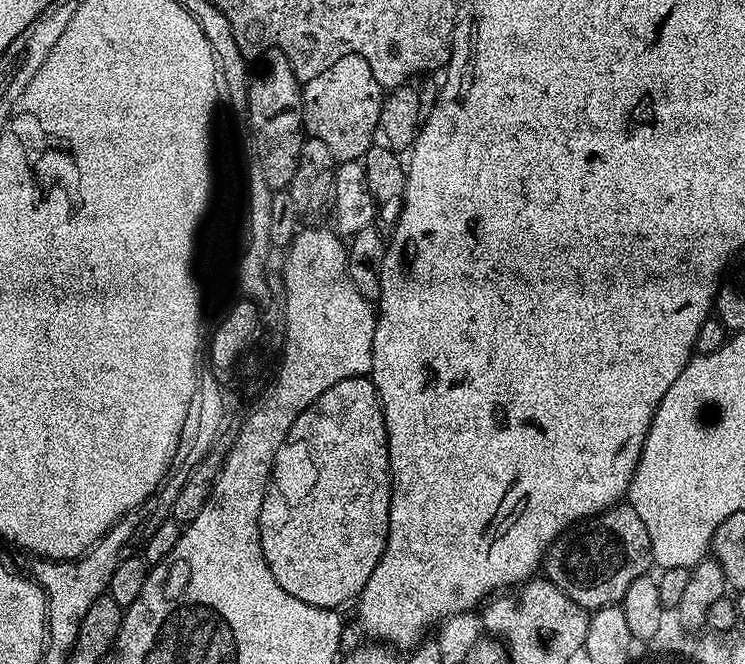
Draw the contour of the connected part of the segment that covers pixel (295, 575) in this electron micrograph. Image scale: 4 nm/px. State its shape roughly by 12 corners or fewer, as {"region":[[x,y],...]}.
{"region":[[368,376],[290,426],[262,554],[294,598],[339,609],[388,545],[392,467]]}

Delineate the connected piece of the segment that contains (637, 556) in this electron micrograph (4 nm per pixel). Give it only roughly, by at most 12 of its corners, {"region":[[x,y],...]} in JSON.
{"region":[[621,502],[564,529],[542,572],[574,602],[619,605],[653,564]]}

